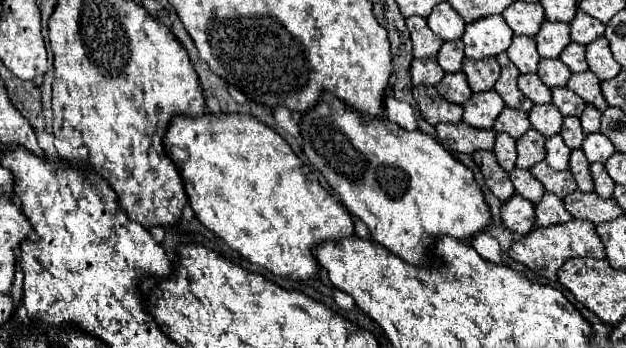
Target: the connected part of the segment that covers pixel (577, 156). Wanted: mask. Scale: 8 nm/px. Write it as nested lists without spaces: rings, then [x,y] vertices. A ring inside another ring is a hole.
[[[581,149],[571,151],[569,171],[571,171],[573,177],[575,177],[575,181],[577,181],[577,185],[579,185],[579,191],[583,191],[583,193],[593,191],[593,179],[589,177],[589,163],[587,163],[585,153],[583,153]]]

